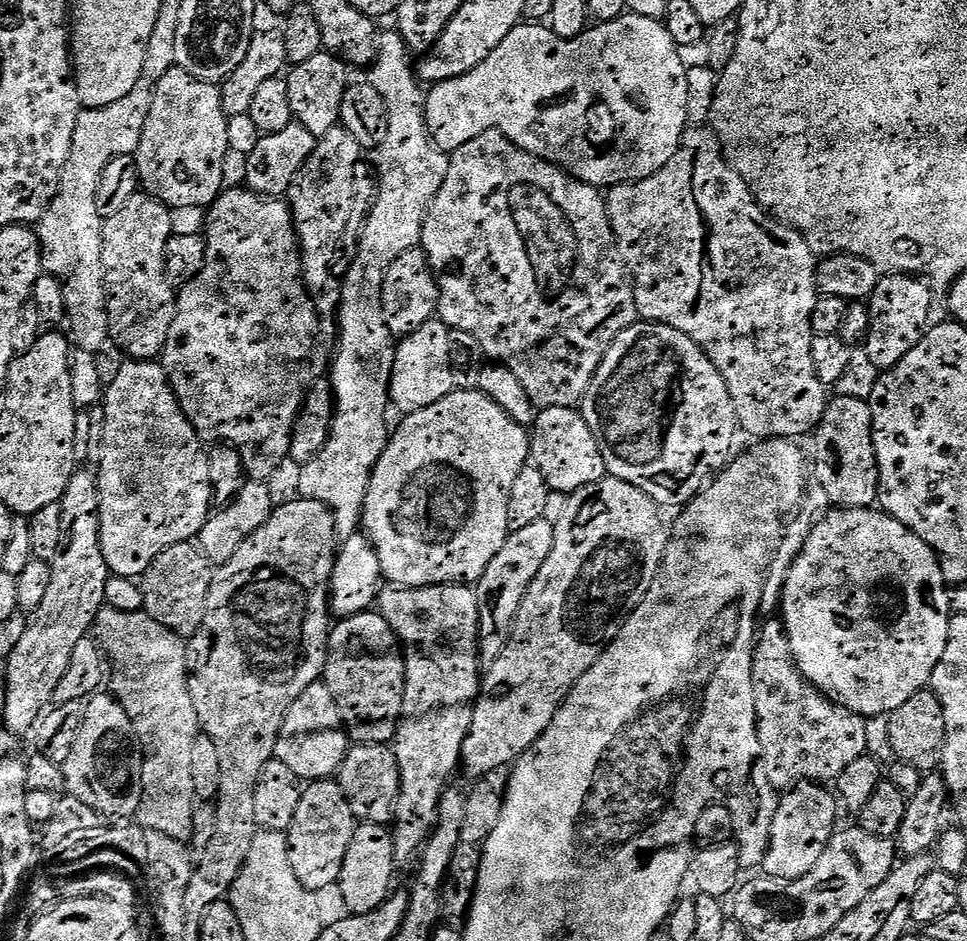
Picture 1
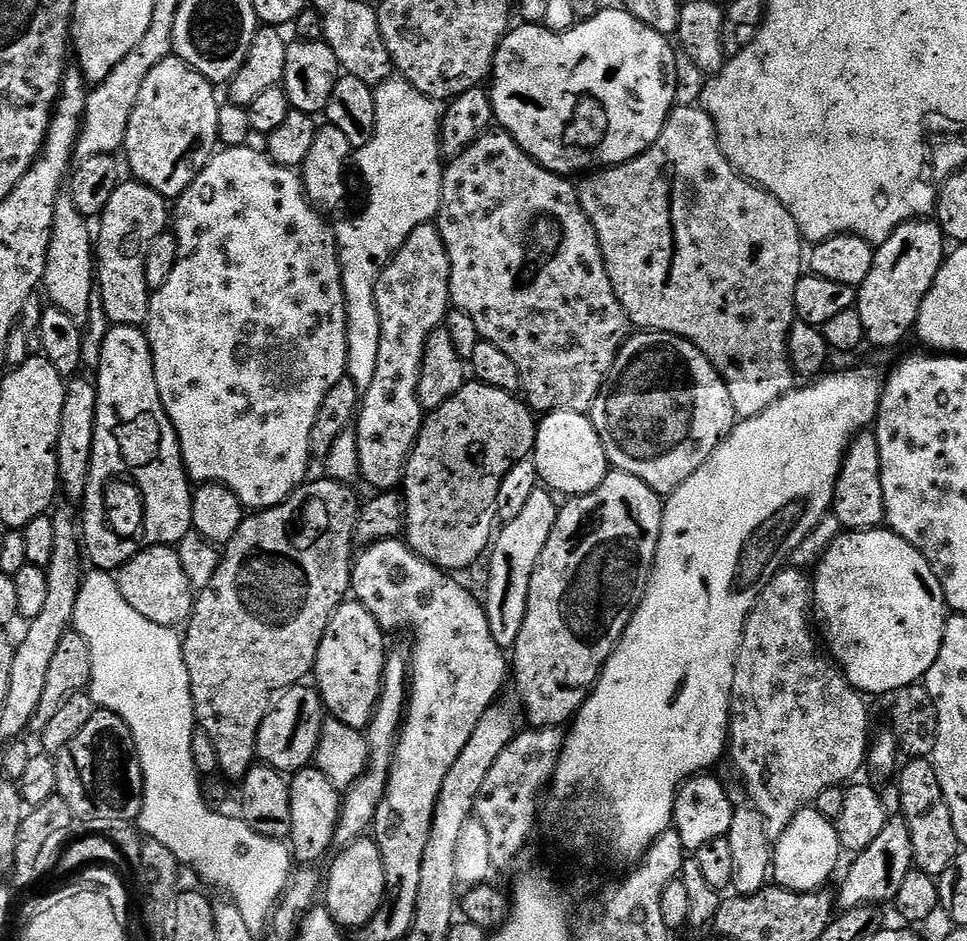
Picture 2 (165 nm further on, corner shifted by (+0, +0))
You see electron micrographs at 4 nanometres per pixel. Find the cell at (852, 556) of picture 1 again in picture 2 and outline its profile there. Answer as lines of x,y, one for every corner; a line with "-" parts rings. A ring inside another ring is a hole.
884,526
868,528
865,532
844,530
815,565
811,582
811,611
819,635
822,640
824,635
823,643
826,648
828,643
831,659
852,688
869,697
887,697
900,688
923,681
930,666
934,666
934,658
938,658
938,650
942,650
944,624
950,612
934,570
910,542

